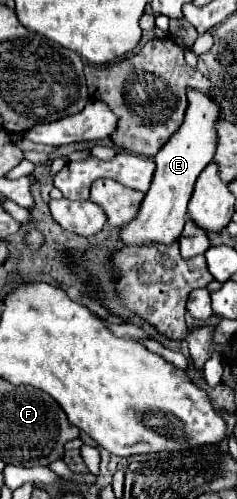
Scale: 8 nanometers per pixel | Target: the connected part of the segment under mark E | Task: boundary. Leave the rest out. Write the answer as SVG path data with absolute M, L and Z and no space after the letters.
M187 87L187 111L181 127L171 135L171 139L161 147L161 151L153 157L157 163L155 177L151 189L147 191L137 217L121 229L121 239L125 245L141 245L141 243L173 243L179 239L183 225L187 221L187 203L193 193L193 185L199 173L213 161L217 131L215 125L221 117L221 107L215 101L213 93L203 93L199 89Z

